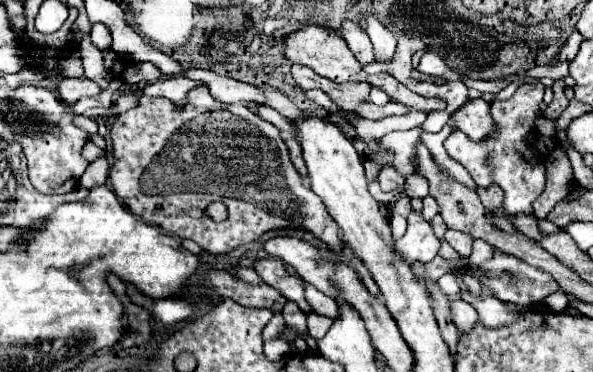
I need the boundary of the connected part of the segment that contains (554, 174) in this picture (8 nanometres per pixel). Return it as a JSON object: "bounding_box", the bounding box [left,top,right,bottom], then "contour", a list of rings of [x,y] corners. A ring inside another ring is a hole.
{"bounding_box":[534,148,572,218],"contour":[[[556,148],[548,156],[546,166],[548,166],[548,180],[546,180],[546,190],[544,190],[542,198],[538,198],[534,204],[536,218],[546,218],[552,212],[552,208],[562,198],[568,196],[568,192],[572,188],[572,166],[562,148]]]}

